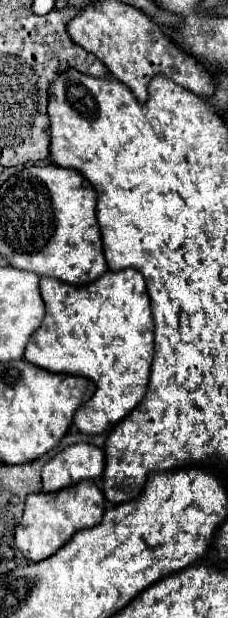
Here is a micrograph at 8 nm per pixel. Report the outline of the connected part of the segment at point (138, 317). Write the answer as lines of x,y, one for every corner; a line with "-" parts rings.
132,268
122,272
108,270
96,282
84,288
68,286
54,278
42,278
40,290
46,304
46,318
42,326
32,334
24,352
24,360
50,372
84,376
92,380
96,384
96,392
74,414
74,426
84,434
104,434
112,430
112,426
116,426
122,418
126,418
148,392
150,364
154,356
154,320
144,276

